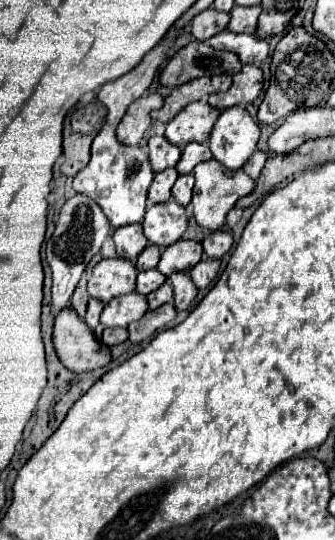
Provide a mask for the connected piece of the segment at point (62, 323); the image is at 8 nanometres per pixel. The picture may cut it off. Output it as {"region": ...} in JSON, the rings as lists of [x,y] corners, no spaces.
{"region":[[[72,308],[62,310],[54,324],[54,348],[60,362],[72,372],[92,372],[106,366],[112,356]]]}

